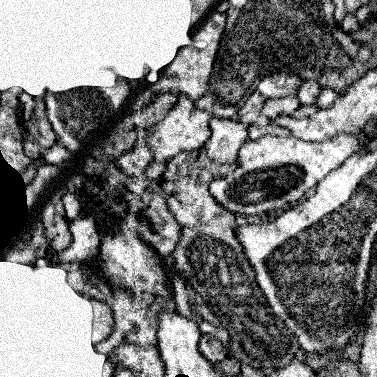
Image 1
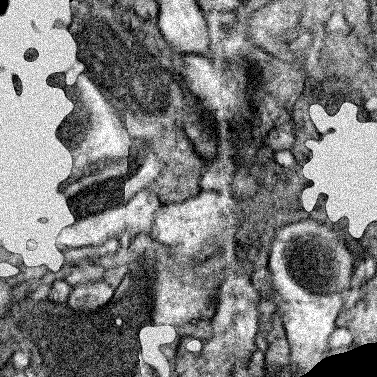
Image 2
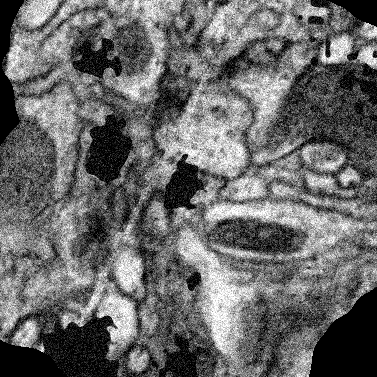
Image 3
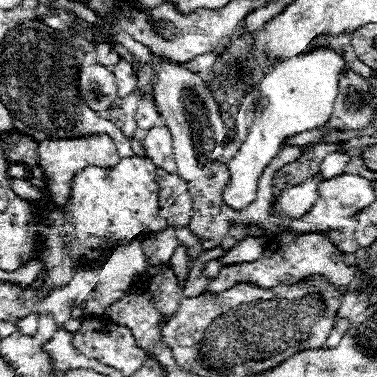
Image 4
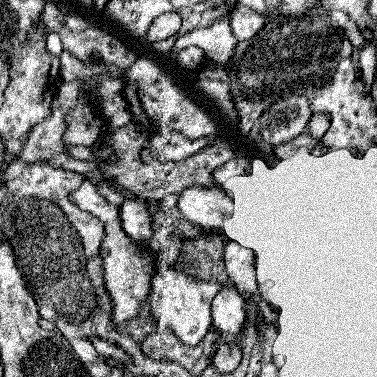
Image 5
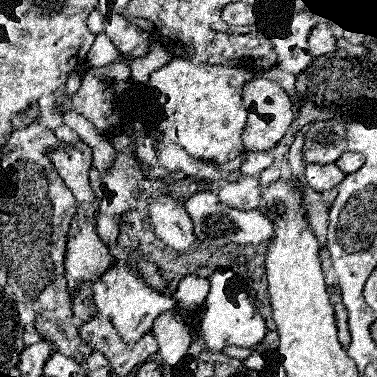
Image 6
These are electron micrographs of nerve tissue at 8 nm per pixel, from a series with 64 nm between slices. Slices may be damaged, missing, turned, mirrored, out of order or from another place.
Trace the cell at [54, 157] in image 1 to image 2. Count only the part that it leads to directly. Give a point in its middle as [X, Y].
[275, 204]

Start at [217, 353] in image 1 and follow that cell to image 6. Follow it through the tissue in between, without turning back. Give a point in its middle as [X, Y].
[147, 375]

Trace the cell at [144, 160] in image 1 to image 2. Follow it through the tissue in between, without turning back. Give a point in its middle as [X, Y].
[242, 185]

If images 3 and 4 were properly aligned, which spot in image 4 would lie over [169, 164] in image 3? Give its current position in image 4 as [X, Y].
[184, 205]

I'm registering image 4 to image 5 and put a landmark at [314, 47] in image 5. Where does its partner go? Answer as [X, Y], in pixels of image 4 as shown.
[33, 55]

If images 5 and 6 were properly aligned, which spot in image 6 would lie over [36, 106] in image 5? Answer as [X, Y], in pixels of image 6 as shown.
[59, 69]

